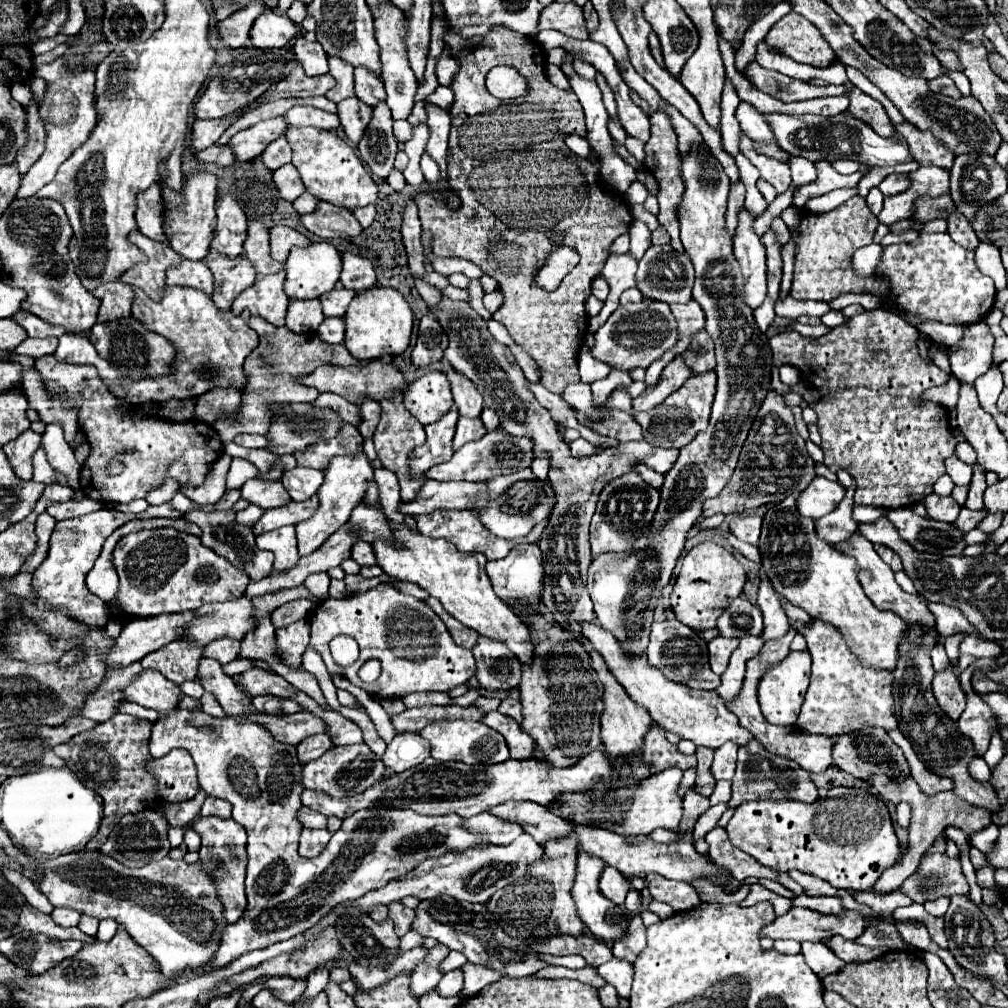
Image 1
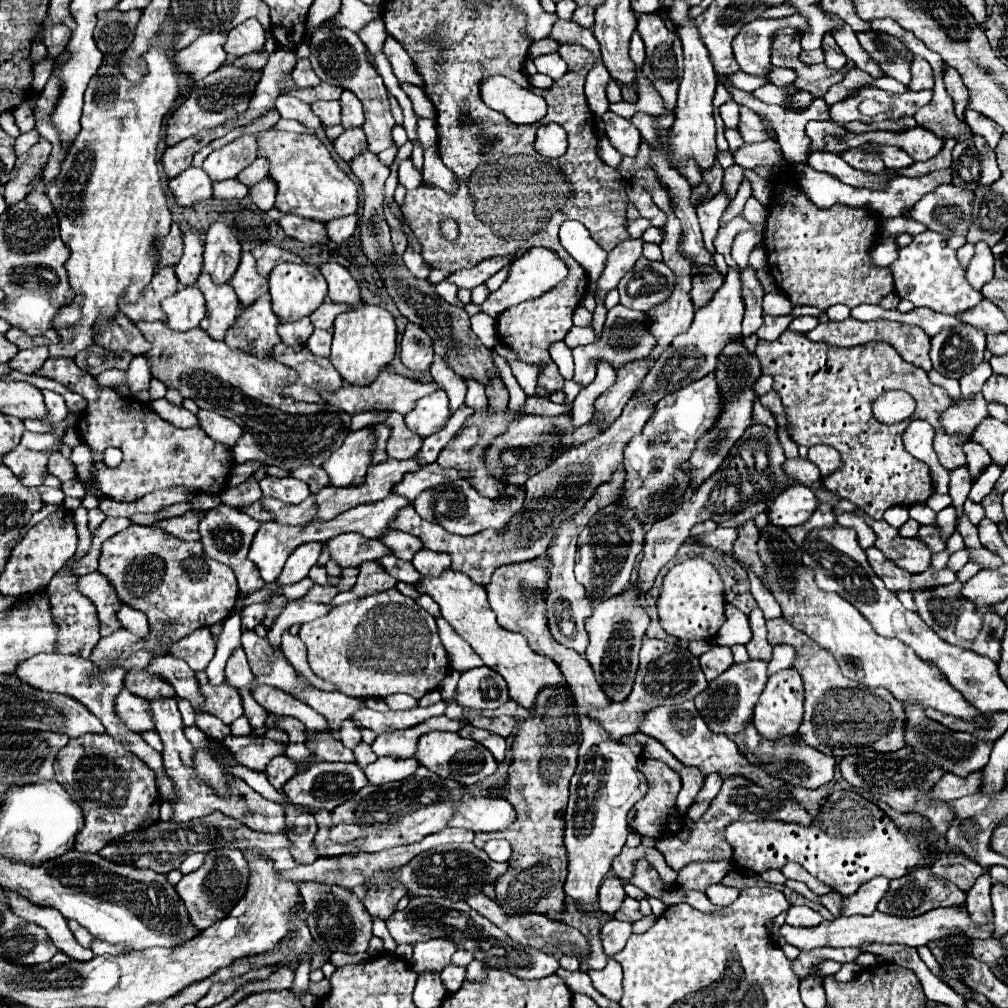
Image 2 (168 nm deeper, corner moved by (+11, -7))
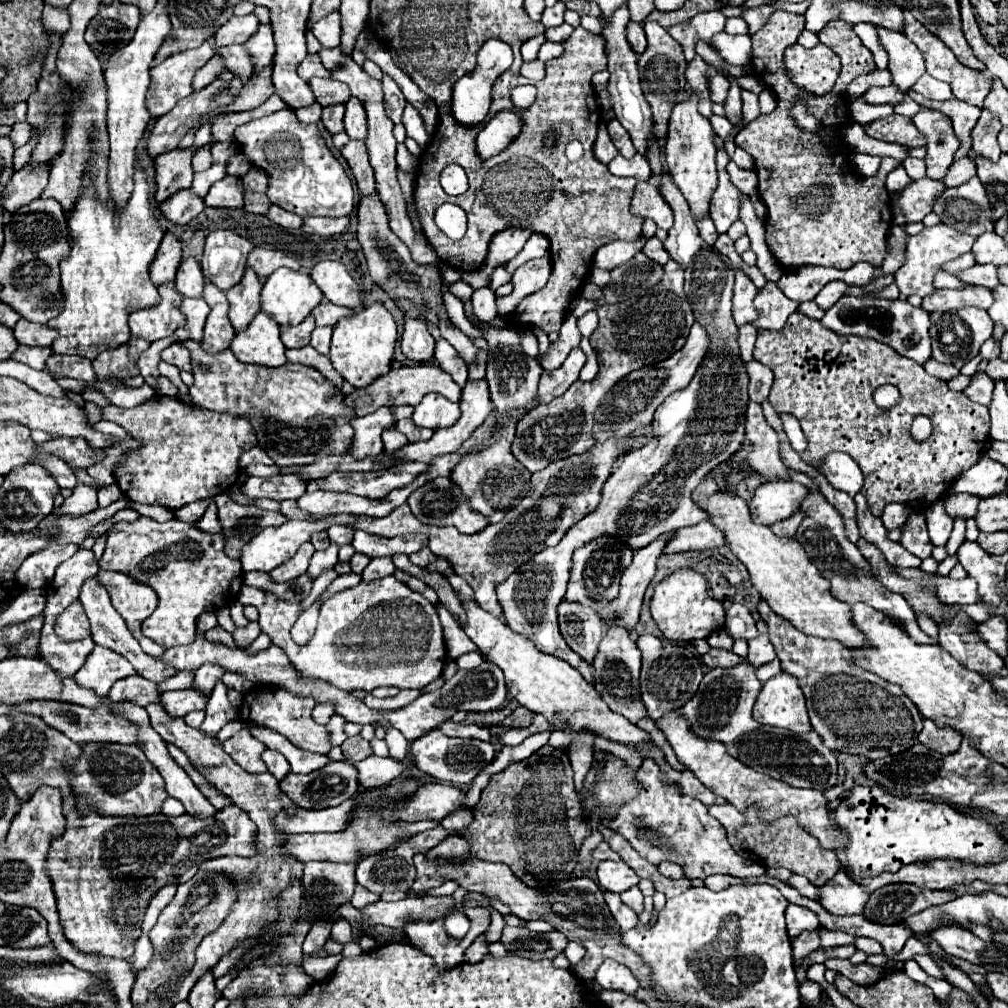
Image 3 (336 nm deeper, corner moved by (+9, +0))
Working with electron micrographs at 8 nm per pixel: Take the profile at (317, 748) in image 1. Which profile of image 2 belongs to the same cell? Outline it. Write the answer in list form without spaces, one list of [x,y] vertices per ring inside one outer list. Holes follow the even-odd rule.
[[[276,756],[276,758],[272,758],[272,760],[268,762],[268,766],[266,766],[268,782],[270,782],[276,790],[280,790],[280,788],[298,772],[296,766],[298,766],[298,764],[296,764],[294,760],[290,760],[288,756]]]

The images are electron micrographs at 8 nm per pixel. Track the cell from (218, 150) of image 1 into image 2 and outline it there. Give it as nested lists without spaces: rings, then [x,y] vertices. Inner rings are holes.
[[[190,166],[186,172],[170,180],[168,188],[176,198],[176,204],[182,208],[192,208],[212,198],[212,182],[208,174],[204,174],[202,168],[194,168],[194,166]]]

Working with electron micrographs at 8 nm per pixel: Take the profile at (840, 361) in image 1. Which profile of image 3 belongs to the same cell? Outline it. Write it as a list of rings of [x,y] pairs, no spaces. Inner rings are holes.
[[[792,313],[780,331],[758,331],[754,359],[768,365],[774,371],[774,385],[770,391],[770,403],[778,413],[794,415],[808,439],[808,447],[802,459],[808,465],[816,465],[830,451],[848,453],[864,473],[862,495],[868,499],[872,515],[880,517],[884,505],[898,501],[910,505],[914,511],[922,511],[930,503],[938,501],[944,485],[952,485],[960,471],[970,469],[978,461],[978,453],[986,449],[988,435],[988,409],[970,401],[964,393],[950,391],[946,381],[936,379],[924,371],[922,365],[898,355],[892,347],[862,337],[844,337],[820,325],[802,313]],[[882,383],[894,383],[902,393],[902,403],[890,411],[882,411],[874,405],[872,393]],[[914,415],[928,415],[934,423],[934,431],[926,443],[914,443],[908,429]]]

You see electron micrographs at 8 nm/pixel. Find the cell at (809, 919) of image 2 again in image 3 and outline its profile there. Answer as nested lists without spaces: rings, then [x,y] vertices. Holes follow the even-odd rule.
[[[788,905],[786,909],[786,927],[788,927],[788,935],[796,937],[800,935],[800,931],[812,931],[818,929],[818,915],[806,907],[800,905]]]

